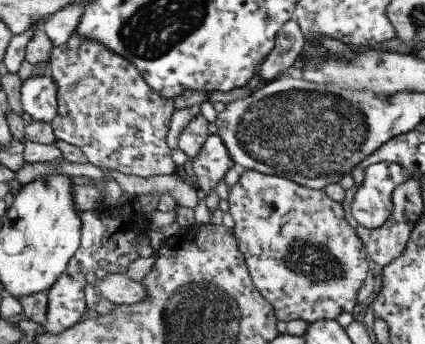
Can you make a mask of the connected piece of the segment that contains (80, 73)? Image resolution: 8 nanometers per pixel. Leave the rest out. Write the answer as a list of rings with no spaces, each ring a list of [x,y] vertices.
[[[76,31],[66,44],[52,49],[50,63],[50,75],[58,85],[57,102],[60,108],[58,116],[51,122],[58,139],[82,148],[91,164],[124,174],[148,178],[171,175],[180,170],[174,162],[173,150],[166,142],[170,120],[176,112],[174,100],[154,90],[133,61],[126,60],[101,41],[79,36]]]

